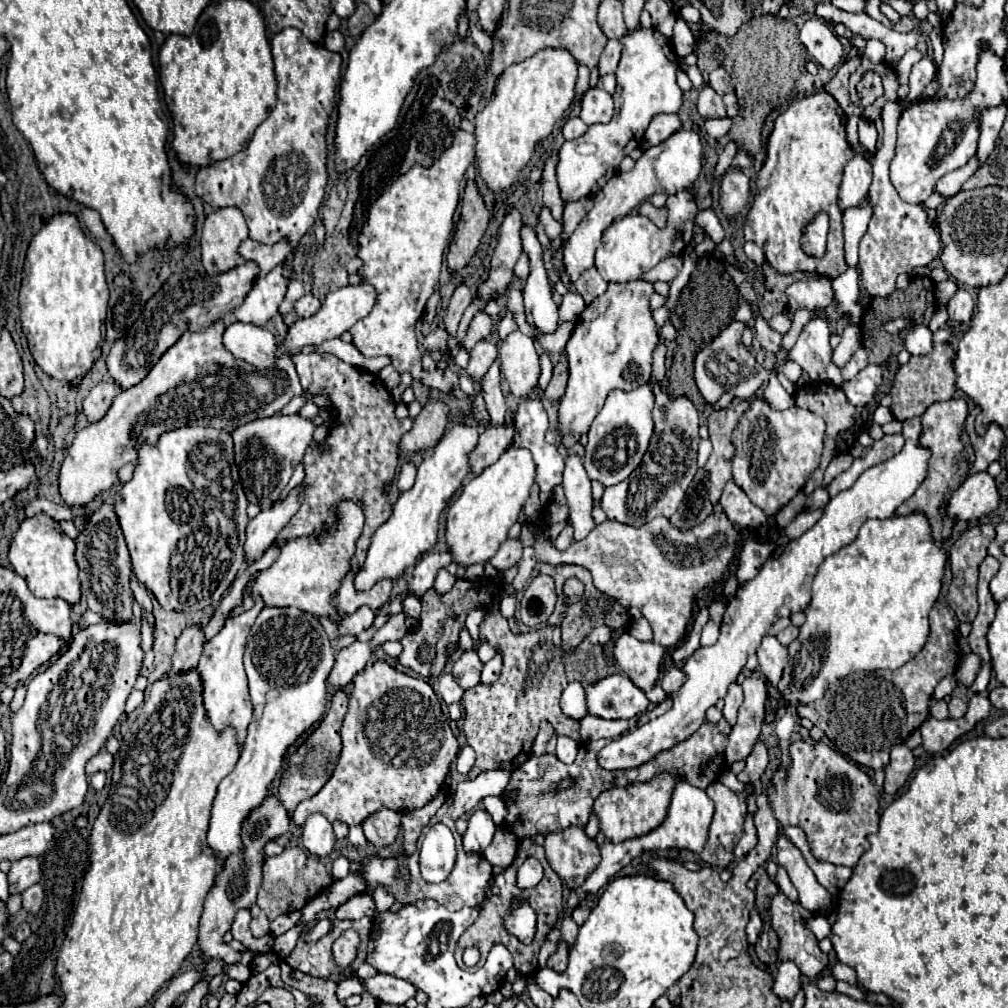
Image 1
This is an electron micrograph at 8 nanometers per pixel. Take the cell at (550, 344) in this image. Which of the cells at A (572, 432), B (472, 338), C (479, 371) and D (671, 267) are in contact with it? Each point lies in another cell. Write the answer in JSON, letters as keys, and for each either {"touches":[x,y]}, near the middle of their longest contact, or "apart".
{"A":{"touches":[569,337]},"B":"apart","C":"apart","D":"apart"}

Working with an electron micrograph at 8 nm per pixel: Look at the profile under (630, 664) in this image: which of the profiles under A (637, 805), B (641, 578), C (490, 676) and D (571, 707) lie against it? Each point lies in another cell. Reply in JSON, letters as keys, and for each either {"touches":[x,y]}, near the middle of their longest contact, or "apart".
{"A":"apart","B":{"touches":[659,644]},"C":"apart","D":"apart"}

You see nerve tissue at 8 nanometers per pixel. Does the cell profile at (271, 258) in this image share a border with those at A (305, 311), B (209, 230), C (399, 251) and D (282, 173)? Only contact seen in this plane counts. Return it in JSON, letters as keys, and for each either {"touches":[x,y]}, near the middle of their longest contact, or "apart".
{"A":"apart","B":{"touches":[238,250]},"C":"apart","D":{"touches":[273,244]}}

